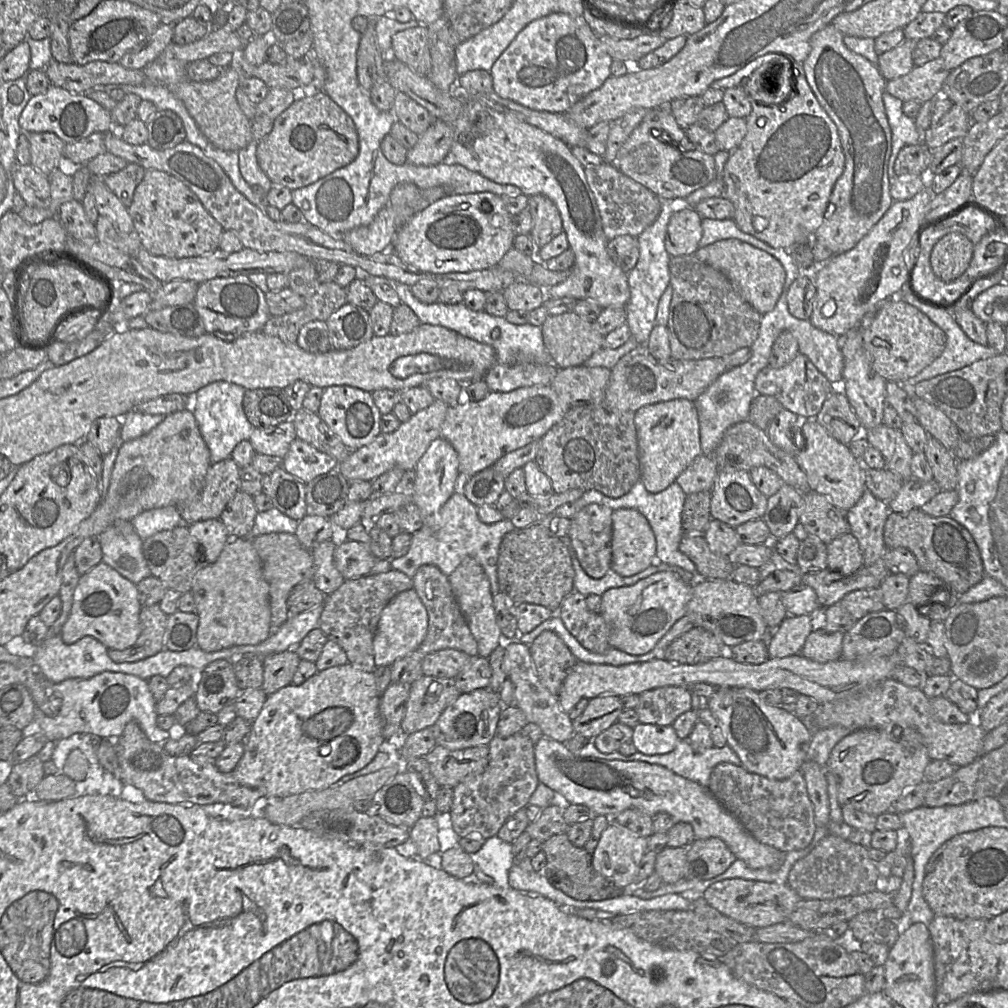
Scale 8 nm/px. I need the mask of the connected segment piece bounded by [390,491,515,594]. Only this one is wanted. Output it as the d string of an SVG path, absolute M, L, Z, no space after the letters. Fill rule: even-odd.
M455 491L434 516L424 517L424 524L411 534L411 545L407 553L401 557L391 558L390 565L408 577L415 576L419 567L434 565L442 573L449 576L467 557L475 559L484 569L491 585L492 594L499 591L497 578L497 561L499 547L503 537L515 526L511 520L502 519L493 524L483 523L477 515L477 507L462 493Z

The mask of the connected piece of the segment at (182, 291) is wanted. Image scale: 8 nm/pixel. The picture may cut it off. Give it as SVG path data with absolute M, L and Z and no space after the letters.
M174 280L163 283L154 293L149 310L159 310L169 306L178 306L193 303L199 284L191 280Z

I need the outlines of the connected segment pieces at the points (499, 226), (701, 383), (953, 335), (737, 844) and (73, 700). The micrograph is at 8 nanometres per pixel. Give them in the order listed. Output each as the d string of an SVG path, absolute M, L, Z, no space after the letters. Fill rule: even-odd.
M492 192L446 195L417 213L397 232L388 251L394 252L412 269L431 274L468 273L488 269L497 266L506 252L513 248L516 233L513 229L512 217L506 210L502 198ZM482 202L491 205L489 212L481 210Z
M645 344L624 355L617 364L611 368L610 379L607 384L603 404L612 411L636 412L639 408L664 401L685 398L695 401L707 388L713 384L729 368L722 358L699 360L674 360L660 361L652 356Z
M908 294L908 304L915 306L917 309L926 314L937 326L939 326L945 332L947 336L946 346L942 354L929 366L923 369L919 374L907 379L904 383L902 383L903 389L912 398L912 400L917 397L915 393L915 385L919 382L932 379L938 375L962 369L979 360L988 359L997 355L997 352L990 346L981 345L971 340L956 322L952 312L947 312L926 306L918 302L910 294Z
M544 736L534 744L534 761L539 782L544 783L560 795L562 802L584 805L589 808L592 815L600 814L613 817L627 809L636 809L650 816L659 812L666 812L675 819L675 823L690 823L697 840L711 837L720 838L737 859L741 859L752 869L776 871L785 861L786 852L759 842L734 815L719 803L707 787L684 778L662 765L642 760L611 760L582 756L571 752L564 743Z
M103 672L89 679L67 679L53 683L43 677L47 691L58 692L63 702L55 717L45 715L35 708L34 723L38 724L48 740L59 741L77 733L92 733L106 740L117 740L125 726L136 721L149 740L164 743L170 732L160 729L156 720L157 701L153 698L148 682L137 676L120 672Z

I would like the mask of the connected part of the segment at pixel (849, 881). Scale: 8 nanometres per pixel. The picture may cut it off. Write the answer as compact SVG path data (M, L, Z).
M828 834L805 857L792 866L787 884L806 900L830 900L866 894L876 890L879 873L868 855L868 845L853 843Z

